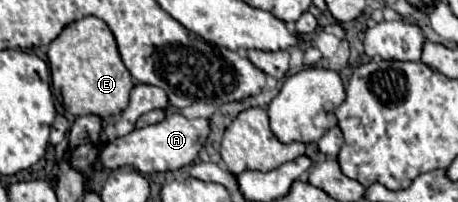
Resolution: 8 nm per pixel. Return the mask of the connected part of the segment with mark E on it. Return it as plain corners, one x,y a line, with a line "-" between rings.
83,17
65,25
57,39
49,43
47,57
51,65
53,95
71,115
109,117
127,107
133,79
119,57
115,37
105,21
97,17

